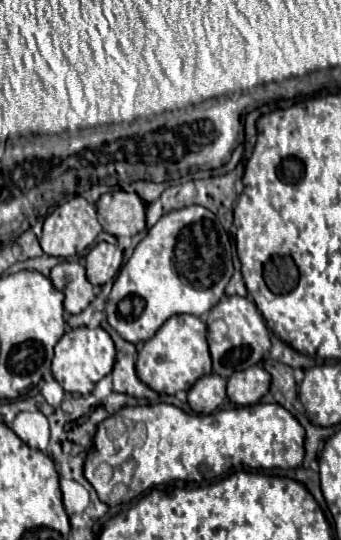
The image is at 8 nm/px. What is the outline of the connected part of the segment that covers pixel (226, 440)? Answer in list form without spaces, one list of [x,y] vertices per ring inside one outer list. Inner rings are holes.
[[[170,403],[146,405],[146,407],[122,407],[116,415],[98,423],[92,447],[84,461],[84,477],[96,489],[98,499],[102,503],[116,507],[120,503],[132,501],[134,497],[148,491],[150,487],[156,487],[160,483],[170,483],[176,479],[204,483],[204,481],[214,481],[224,477],[230,469],[240,471],[240,469],[298,467],[304,457],[302,443],[304,443],[304,427],[290,415],[290,411],[286,411],[278,403],[256,403],[248,407],[220,409],[210,415],[190,415]],[[138,423],[146,427],[146,433],[142,439],[136,439],[136,445],[128,457],[128,451],[126,451],[128,435],[136,429]]]

